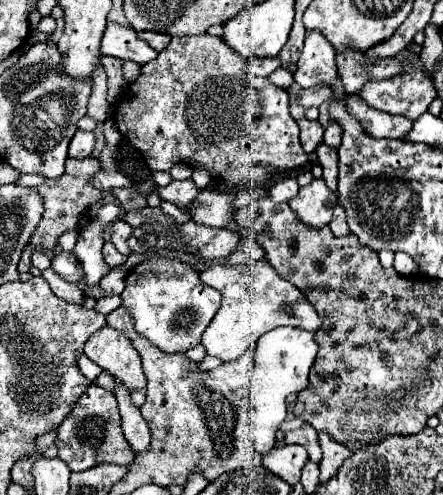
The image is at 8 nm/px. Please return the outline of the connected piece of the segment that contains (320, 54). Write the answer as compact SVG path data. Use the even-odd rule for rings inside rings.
M306 31L304 49L294 71L294 81L300 87L314 87L316 83L328 83L336 89L336 61L334 47L320 31Z

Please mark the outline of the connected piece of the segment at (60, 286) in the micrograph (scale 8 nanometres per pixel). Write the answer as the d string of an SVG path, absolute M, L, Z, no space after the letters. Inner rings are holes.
M44 269L44 271L42 271L42 277L48 281L50 289L54 291L54 295L56 295L58 299L64 299L64 301L76 303L76 305L82 305L82 303L84 303L84 295L82 295L82 291L78 289L78 285L64 281L64 279L62 279L60 275L56 275L52 269Z

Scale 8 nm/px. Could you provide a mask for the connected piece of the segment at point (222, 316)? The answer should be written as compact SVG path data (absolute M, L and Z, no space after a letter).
M266 259L256 263L254 273L246 265L212 265L200 273L200 279L208 287L214 287L222 293L222 305L212 319L212 327L208 327L202 335L202 345L206 347L208 355L214 355L222 361L238 359L250 349L250 345L256 345L260 335L280 325L294 325L306 331L318 331L322 325L314 305L306 301L306 297L292 287L292 283L280 279Z

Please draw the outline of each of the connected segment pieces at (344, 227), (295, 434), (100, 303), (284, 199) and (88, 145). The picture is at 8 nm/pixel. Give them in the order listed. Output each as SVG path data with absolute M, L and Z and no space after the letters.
M338 205L338 207L334 209L334 217L332 217L330 229L332 229L334 235L346 235L346 233L350 233L348 223L346 223L346 213L344 213L344 207L342 207L342 205Z
M304 423L300 429L294 429L294 431L288 431L286 437L284 437L286 443L298 443L302 447L306 447L306 451L310 453L310 461L314 463L320 463L322 459L322 451L320 451L320 445L318 445L318 433L312 425Z
M115 295L113 297L104 297L96 301L94 309L106 316L108 313L111 313L114 311L114 309L121 306L121 304L122 300L119 295Z
M286 177L282 181L278 181L276 185L270 187L268 191L268 197L274 201L274 203L288 203L290 199L294 199L298 195L298 183L294 177Z
M76 131L76 135L70 141L68 147L68 155L74 159L82 159L82 157L90 157L92 149L94 149L94 133L92 131Z

